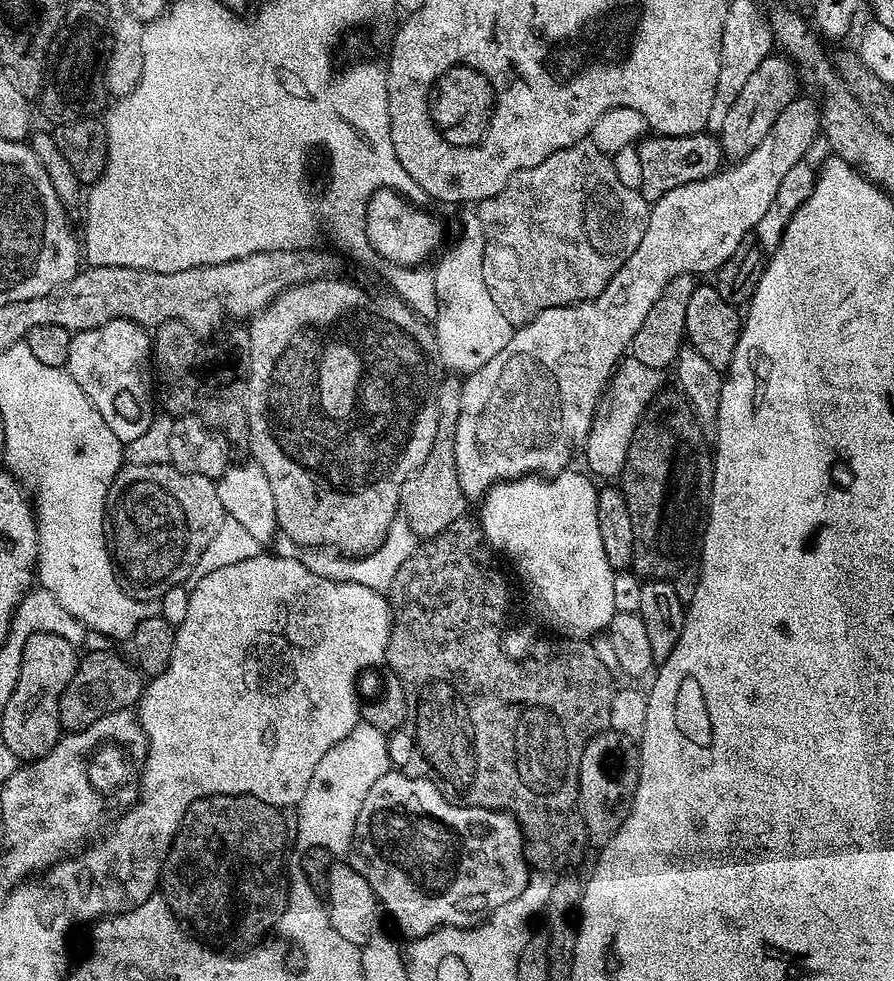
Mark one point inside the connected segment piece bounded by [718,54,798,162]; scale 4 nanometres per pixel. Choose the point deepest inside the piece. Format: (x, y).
(772, 87)

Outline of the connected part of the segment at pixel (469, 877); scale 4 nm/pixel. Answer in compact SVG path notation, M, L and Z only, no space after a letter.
M389 770L374 786L370 786L370 794L366 794L366 802L362 802L362 810L358 810L358 822L354 826L354 838L350 849L350 863L366 882L370 882L370 890L374 890L379 907L392 915L394 923L400 927L401 937L415 938L430 934L435 928L472 928L488 919L489 912L495 912L498 906L510 902L510 898L518 898L522 890L528 885L530 875L529 857L524 855L524 834L520 831L520 824L516 817L494 808L463 808L450 803L445 796L436 789L431 779L419 776L406 776L403 771Z

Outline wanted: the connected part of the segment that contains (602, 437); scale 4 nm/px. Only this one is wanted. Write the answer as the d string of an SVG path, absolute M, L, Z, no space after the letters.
M631 358L621 359L606 389L602 411L593 420L592 428L588 431L588 439L582 448L584 460L588 463L587 471L593 477L612 476L616 478L624 471L630 442L634 438L636 428L640 425L644 413L648 411L652 401L661 395L663 388L660 387L664 384L664 376L665 373L661 369L642 366L642 362Z

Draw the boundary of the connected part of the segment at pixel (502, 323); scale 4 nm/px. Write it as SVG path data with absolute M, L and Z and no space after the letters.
M469 210L460 220L460 237L452 249L434 267L434 290L437 294L437 314L434 319L436 334L435 357L441 369L452 374L476 372L494 354L498 354L510 342L514 326L502 318L502 310L494 306L490 290L486 290L486 278L482 278L482 254L484 235L480 219Z

